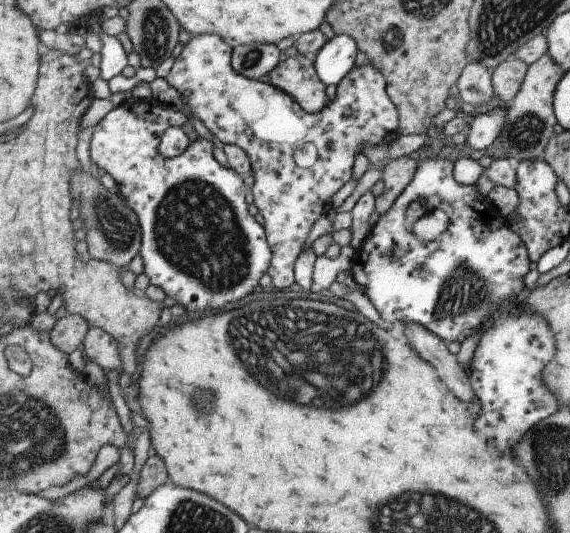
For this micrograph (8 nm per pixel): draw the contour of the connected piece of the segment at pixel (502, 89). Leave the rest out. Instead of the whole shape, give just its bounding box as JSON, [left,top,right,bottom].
[491,58,527,104]

